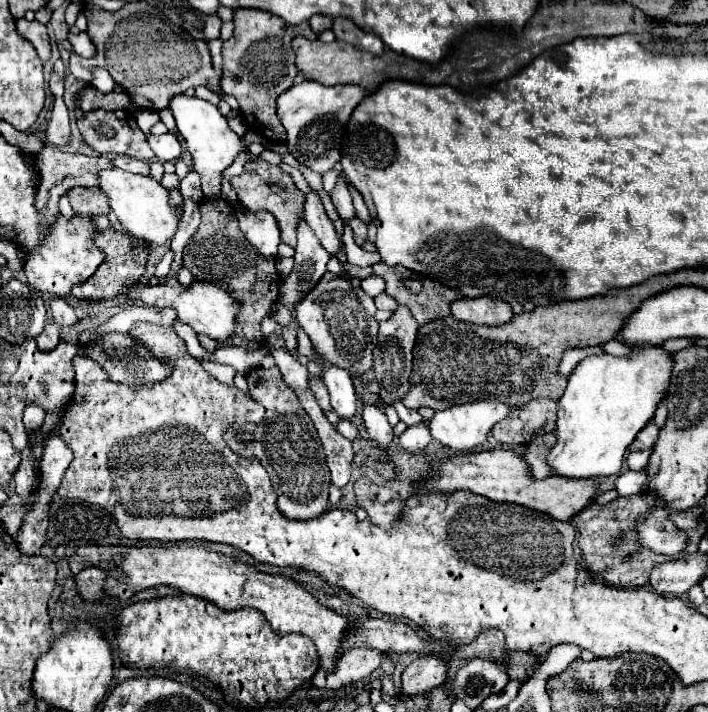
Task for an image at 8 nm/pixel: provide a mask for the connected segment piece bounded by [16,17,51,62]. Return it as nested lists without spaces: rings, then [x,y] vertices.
[[[23,17],[16,20],[16,29],[19,32],[19,36],[23,36],[25,40],[29,40],[33,44],[33,48],[39,54],[39,58],[43,62],[47,62],[49,56],[51,56],[51,44],[49,44],[47,28],[36,20],[28,21]]]

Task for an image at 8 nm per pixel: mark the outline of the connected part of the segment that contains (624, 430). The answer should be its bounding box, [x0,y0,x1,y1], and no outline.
[547,346,671,480]

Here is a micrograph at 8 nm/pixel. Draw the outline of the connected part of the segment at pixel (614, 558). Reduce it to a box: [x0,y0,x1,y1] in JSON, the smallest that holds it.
[573,494,671,588]

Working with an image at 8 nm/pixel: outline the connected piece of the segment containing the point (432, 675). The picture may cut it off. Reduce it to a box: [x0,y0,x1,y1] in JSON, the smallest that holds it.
[399,656,447,696]

